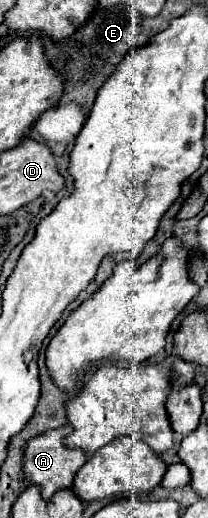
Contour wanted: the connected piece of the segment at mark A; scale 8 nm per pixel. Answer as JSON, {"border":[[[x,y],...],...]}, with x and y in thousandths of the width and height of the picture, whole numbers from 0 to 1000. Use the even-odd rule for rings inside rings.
{"border":[[[303,820],[284,828],[236,828],[159,847],[139,847],[139,855],[120,855],[111,867],[111,917],[130,932],[159,932],[197,944],[197,959],[207,963],[245,963],[255,948],[284,944],[332,944],[351,932],[361,913],[399,902],[399,894],[418,890],[418,878],[389,875],[380,867],[332,867],[313,863],[313,844],[332,840],[332,820]]]}

